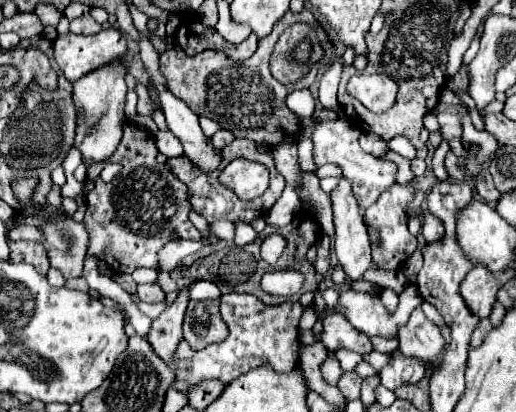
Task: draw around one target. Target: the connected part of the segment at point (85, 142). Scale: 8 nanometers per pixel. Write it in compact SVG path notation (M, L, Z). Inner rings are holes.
M112 61L110 65L96 69L94 73L88 73L86 77L80 77L74 83L74 105L76 111L80 113L78 117L78 127L76 127L76 141L74 145L80 149L82 153L82 161L86 165L96 163L96 161L104 161L108 159L114 149L118 147L120 139L122 139L122 127L124 127L124 103L126 103L126 73L128 73L128 61Z

